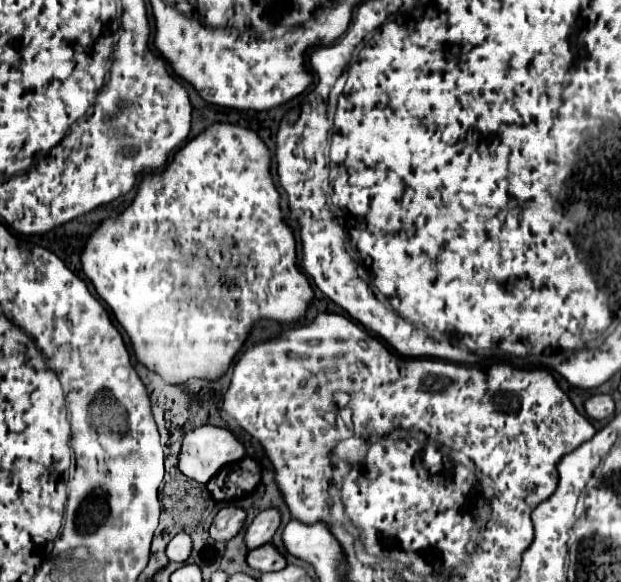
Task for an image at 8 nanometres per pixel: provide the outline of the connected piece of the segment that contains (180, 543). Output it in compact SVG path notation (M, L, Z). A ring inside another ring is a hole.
M181 532L181 534L177 534L169 542L169 546L167 546L167 558L171 562L185 562L189 558L189 554L191 554L191 546L193 546L191 544L191 536L185 534L185 532Z

